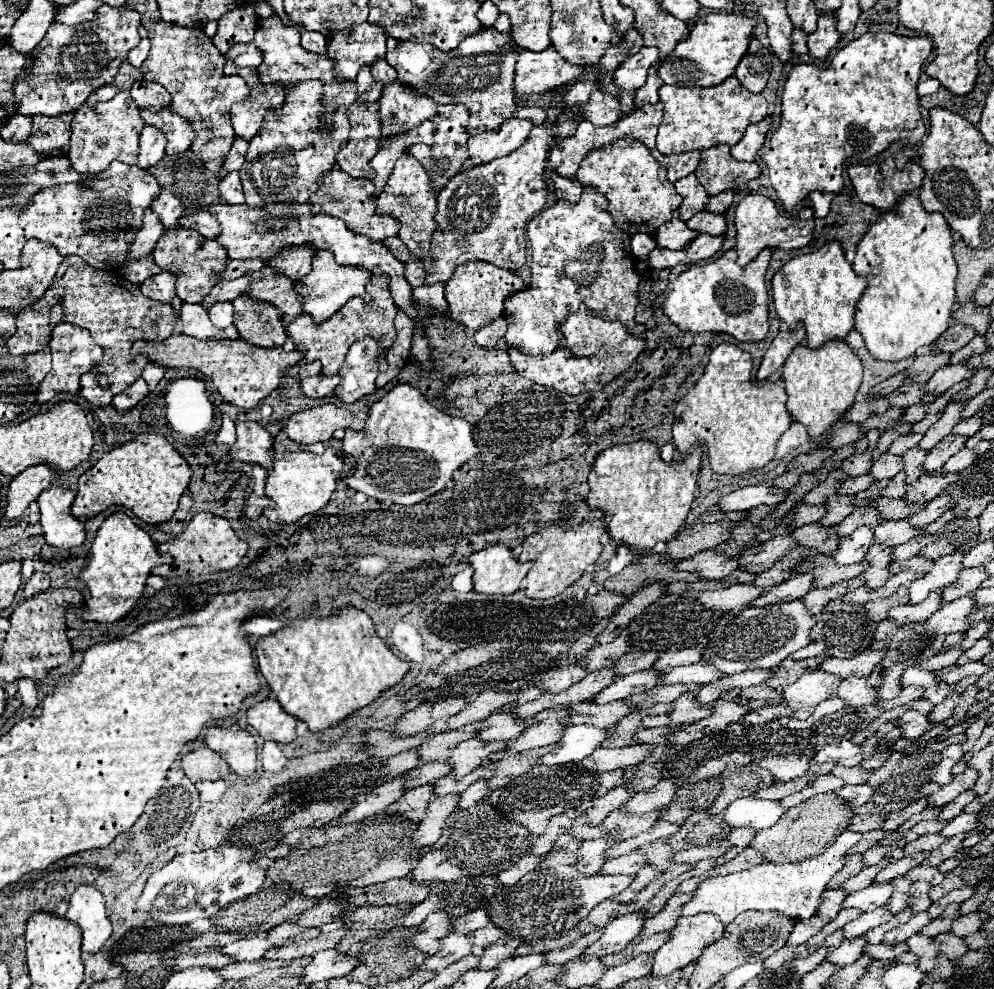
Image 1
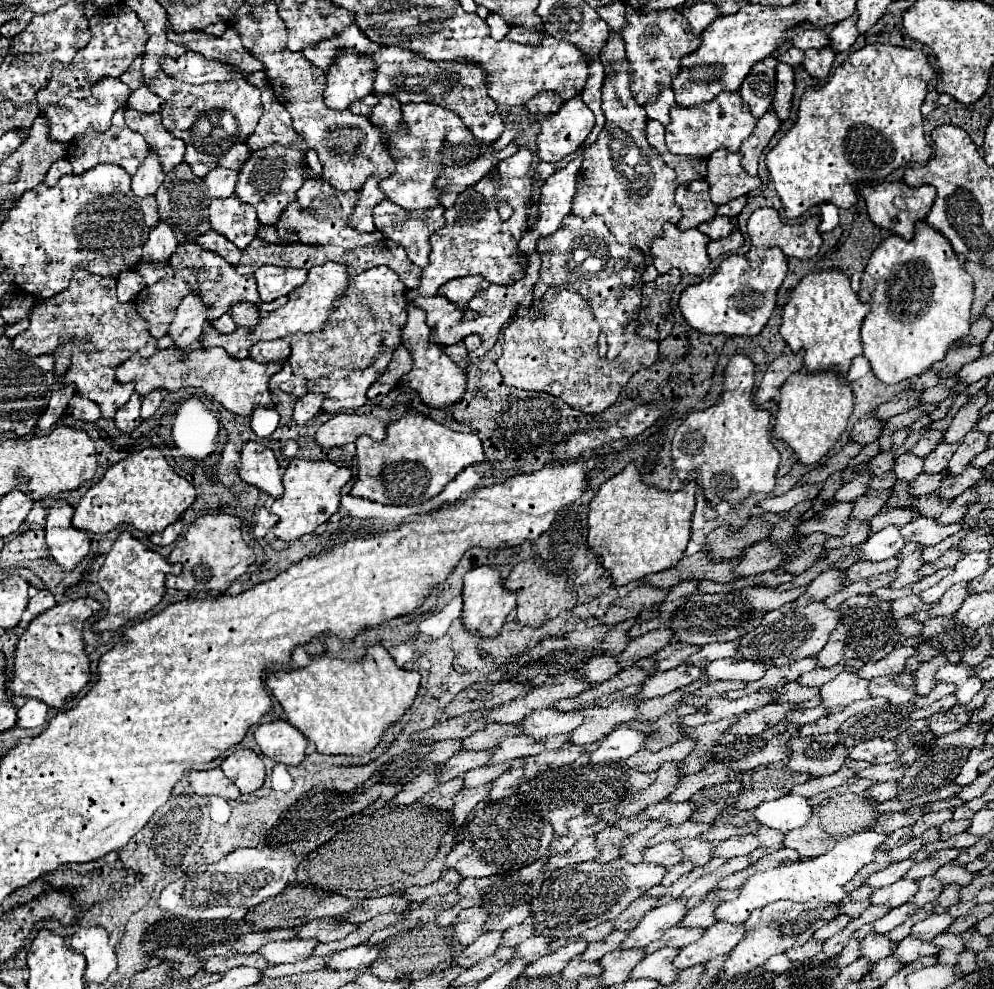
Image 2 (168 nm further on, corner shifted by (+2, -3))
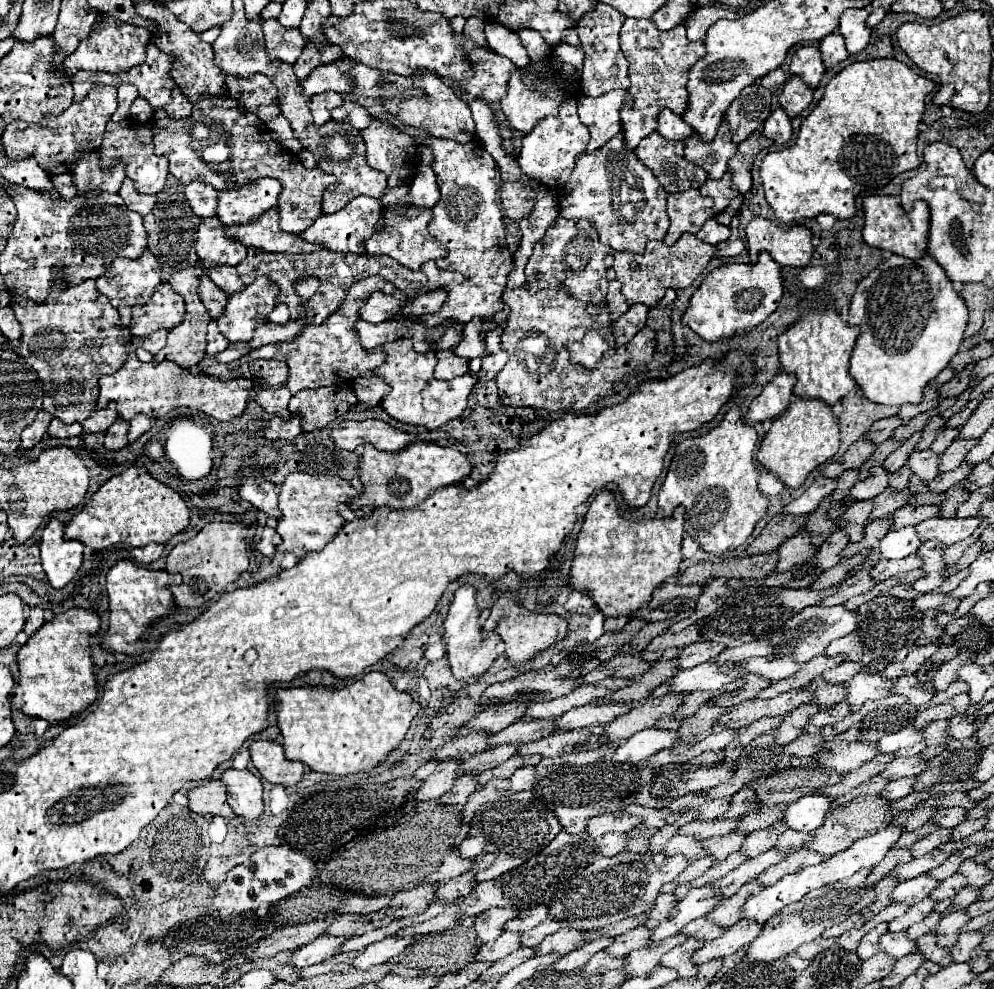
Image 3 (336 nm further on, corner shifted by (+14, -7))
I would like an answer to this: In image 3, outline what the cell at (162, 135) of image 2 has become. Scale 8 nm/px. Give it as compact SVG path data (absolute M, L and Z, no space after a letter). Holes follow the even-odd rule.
M126 119L118 123L108 121L104 141L100 147L100 167L112 167L118 161L126 165L126 175L134 181L134 187L138 193L156 195L162 191L168 177L168 167L164 157L154 155L154 143L148 127L142 127L142 123L136 123L134 119Z

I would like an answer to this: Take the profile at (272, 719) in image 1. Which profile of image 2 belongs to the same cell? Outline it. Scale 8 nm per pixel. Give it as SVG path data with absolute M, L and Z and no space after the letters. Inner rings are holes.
M284 719L262 723L254 729L258 747L270 759L284 765L298 765L306 755L306 737Z

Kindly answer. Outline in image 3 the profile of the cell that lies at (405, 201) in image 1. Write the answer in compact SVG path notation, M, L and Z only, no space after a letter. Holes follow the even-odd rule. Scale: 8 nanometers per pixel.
M412 207L408 211L408 217L400 217L390 211L384 211L380 219L380 229L376 229L376 233L366 243L368 255L388 255L412 271L418 271L426 261L436 261L446 257L446 247L442 247L428 231L430 219L432 219L432 211L428 209Z

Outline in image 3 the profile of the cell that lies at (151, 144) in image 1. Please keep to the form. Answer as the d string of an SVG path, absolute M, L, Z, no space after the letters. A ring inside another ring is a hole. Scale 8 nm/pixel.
M126 177L124 179L124 183L122 183L122 187L120 187L120 197L124 199L124 203L126 203L126 207L130 209L130 211L136 211L136 213L140 213L142 217L146 217L148 215L148 211L154 207L154 203L156 203L156 197L154 195L140 195L136 189L134 189L134 183Z

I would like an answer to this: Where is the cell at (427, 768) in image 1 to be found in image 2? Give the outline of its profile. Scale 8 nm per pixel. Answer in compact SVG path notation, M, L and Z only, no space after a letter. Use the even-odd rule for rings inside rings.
M462 751L460 755L454 755L450 757L444 765L442 765L442 771L438 773L438 783L444 783L448 779L454 779L454 777L460 777L462 773L470 771L470 769L476 769L476 767L482 767L488 763L490 759L490 751L478 751L478 753L470 753L470 751Z

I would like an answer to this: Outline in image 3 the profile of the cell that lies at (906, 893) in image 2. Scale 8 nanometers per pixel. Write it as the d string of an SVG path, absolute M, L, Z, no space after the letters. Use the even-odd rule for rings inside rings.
M920 875L914 879L908 879L904 883L900 883L894 891L892 891L892 901L896 903L906 903L906 905L916 905L918 901L922 901L924 897L928 897L940 883L930 877L930 875Z

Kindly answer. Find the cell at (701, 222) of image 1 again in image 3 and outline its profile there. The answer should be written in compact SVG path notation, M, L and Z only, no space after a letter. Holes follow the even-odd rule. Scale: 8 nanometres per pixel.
M710 219L710 221L696 233L696 237L702 239L704 243L716 245L716 243L722 243L722 241L726 241L726 239L730 237L730 227L718 223L716 219Z

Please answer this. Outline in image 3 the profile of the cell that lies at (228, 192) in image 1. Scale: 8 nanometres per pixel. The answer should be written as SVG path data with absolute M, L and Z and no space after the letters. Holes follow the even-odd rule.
M202 219L196 241L196 255L202 267L238 265L246 257L246 247L238 241L226 239L226 227L216 219Z

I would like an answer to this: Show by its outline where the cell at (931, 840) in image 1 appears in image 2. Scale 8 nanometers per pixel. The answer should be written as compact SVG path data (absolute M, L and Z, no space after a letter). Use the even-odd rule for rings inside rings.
M960 833L960 835L954 835L950 837L944 847L954 847L954 849L968 849L970 845L974 845L978 841L978 837L974 835L968 835L968 833Z

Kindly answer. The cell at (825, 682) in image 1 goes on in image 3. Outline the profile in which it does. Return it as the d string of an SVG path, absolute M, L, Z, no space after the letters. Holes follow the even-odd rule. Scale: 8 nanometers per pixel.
M858 673L850 683L846 683L848 699L852 711L858 711L868 699L882 699L892 695L894 681L882 677L882 673Z

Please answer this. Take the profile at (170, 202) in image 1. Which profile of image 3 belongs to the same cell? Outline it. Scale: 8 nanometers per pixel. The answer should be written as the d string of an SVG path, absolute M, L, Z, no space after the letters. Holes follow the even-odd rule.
M146 249L140 259L119 258L113 261L104 275L98 277L96 289L110 301L122 301L130 307L150 299L150 293L160 285L158 259Z

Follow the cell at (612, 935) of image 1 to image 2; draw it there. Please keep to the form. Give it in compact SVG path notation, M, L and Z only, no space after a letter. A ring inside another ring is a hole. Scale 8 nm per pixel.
M674 899L668 905L662 907L654 907L650 909L632 931L628 931L626 941L622 943L620 949L638 949L644 947L656 939L662 937L662 933L670 927L674 927L686 913L688 909L684 907L684 901Z

